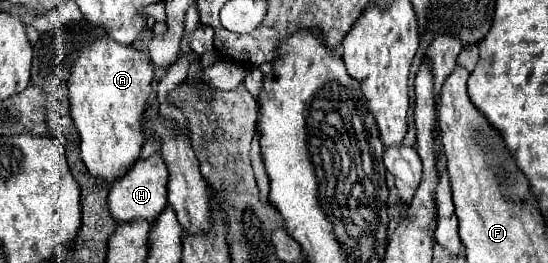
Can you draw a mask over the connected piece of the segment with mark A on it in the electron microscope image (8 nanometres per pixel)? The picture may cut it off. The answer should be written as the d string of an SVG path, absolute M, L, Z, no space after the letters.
M111 37L95 39L91 45L85 45L79 51L79 57L73 61L69 69L69 103L71 103L71 117L81 137L81 159L91 175L103 177L107 183L121 177L133 163L139 159L141 145L143 145L143 129L141 129L141 115L147 105L153 101L153 65L149 63L147 55L137 51L135 47L125 47L113 41Z

